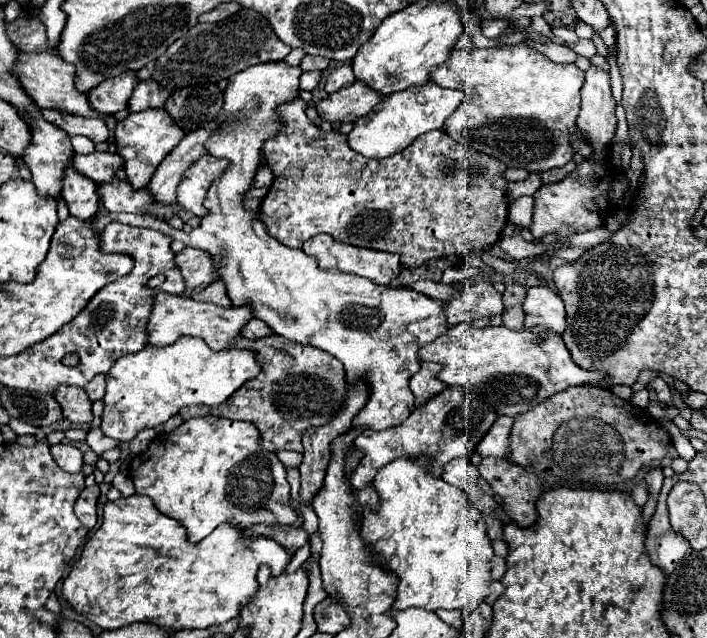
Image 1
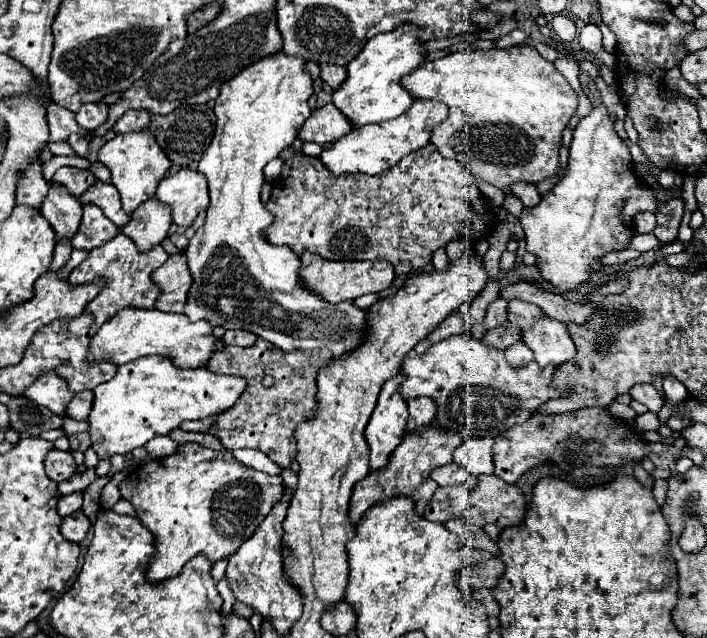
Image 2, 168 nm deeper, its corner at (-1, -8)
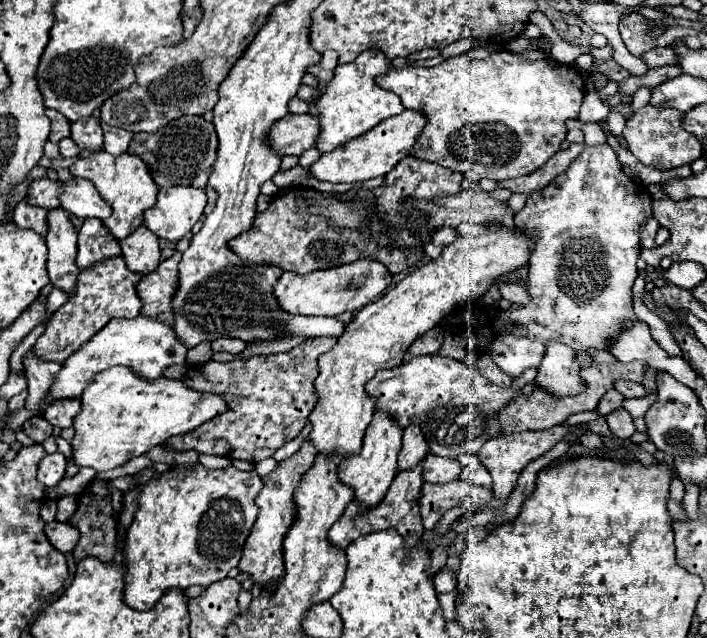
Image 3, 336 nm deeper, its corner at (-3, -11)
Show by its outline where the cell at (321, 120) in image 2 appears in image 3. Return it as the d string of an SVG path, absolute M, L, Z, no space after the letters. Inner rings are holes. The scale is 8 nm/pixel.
M287 114L275 128L271 128L271 144L281 148L283 156L301 156L305 150L317 146L321 134L319 116L313 114Z

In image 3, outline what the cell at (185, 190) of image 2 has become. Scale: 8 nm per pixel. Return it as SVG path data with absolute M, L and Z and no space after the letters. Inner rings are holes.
M193 186L161 188L157 204L143 214L143 224L165 240L181 240L191 232L207 204L205 190Z

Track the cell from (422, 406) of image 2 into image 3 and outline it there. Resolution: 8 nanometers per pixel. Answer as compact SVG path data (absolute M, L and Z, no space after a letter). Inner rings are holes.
M419 424L407 426L403 432L403 446L399 452L399 470L415 468L421 462L421 458L425 458L427 454L429 454L429 446L423 438L421 426Z

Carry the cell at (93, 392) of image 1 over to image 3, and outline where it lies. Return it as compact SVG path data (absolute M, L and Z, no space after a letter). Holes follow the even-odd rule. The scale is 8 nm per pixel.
M65 398L65 400L55 400L45 412L43 416L59 428L73 428L73 418L79 414L81 410L81 400L79 398Z

